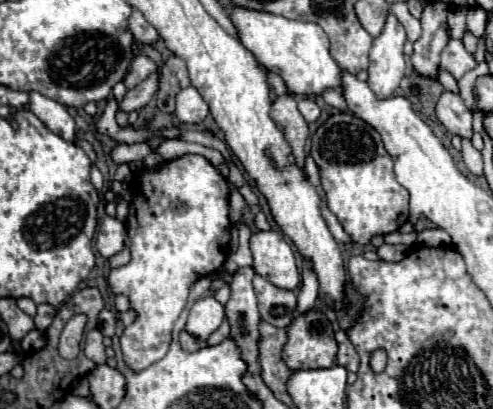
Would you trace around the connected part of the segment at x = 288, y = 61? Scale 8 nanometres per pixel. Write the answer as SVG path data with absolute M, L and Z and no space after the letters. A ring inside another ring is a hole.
M228 6L226 8L232 24L238 30L240 42L264 64L268 70L282 76L288 90L292 94L314 96L324 88L340 86L340 66L328 52L328 36L316 22L298 22L288 20L278 14L250 10L244 6Z

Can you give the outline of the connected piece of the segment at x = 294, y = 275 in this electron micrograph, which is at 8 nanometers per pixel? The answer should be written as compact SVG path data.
M254 232L250 238L250 252L254 256L256 274L284 290L296 290L300 286L296 258L282 232Z

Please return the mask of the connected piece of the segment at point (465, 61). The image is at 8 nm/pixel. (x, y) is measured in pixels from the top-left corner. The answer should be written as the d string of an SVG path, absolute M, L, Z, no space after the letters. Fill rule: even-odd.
M450 38L446 48L442 50L440 68L448 70L456 80L460 80L468 72L468 68L476 68L476 58L464 48L462 40Z

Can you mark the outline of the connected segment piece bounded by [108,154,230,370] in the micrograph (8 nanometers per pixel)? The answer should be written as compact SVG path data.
M186 154L182 158L164 162L154 172L140 172L130 182L132 202L128 214L128 236L130 236L130 262L126 266L114 268L110 272L110 286L116 294L126 294L130 298L130 306L138 312L134 324L130 324L120 338L124 362L132 370L144 370L150 364L162 360L170 346L172 326L178 314L186 306L188 288L198 278L214 274L228 258L228 242L230 242L230 218L228 218L228 182L220 176L220 172L204 158L196 154Z

